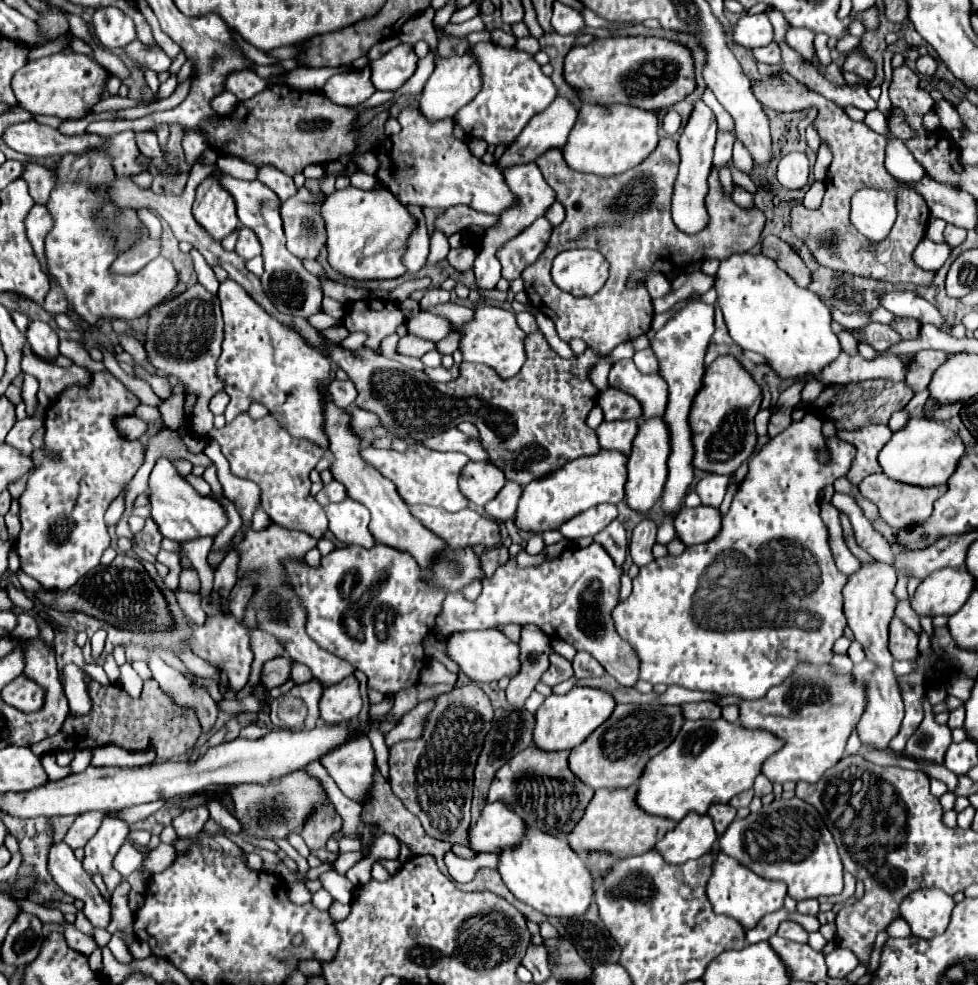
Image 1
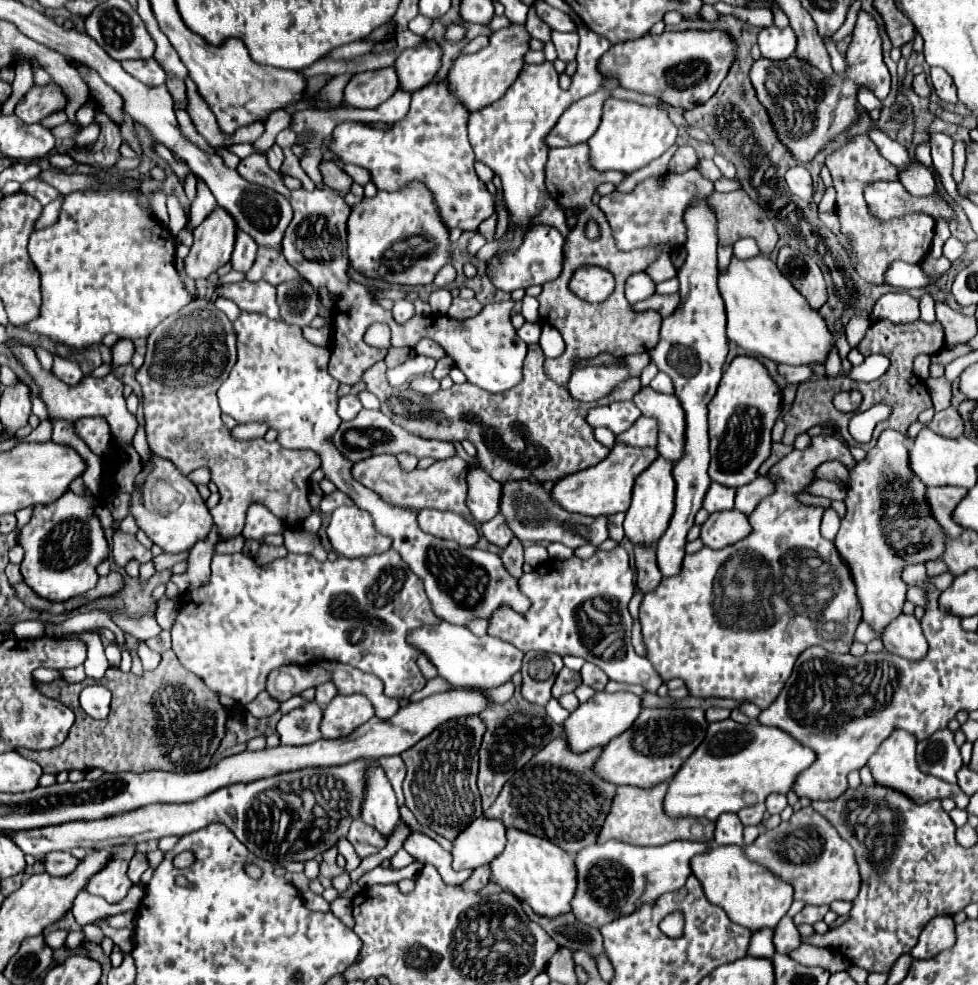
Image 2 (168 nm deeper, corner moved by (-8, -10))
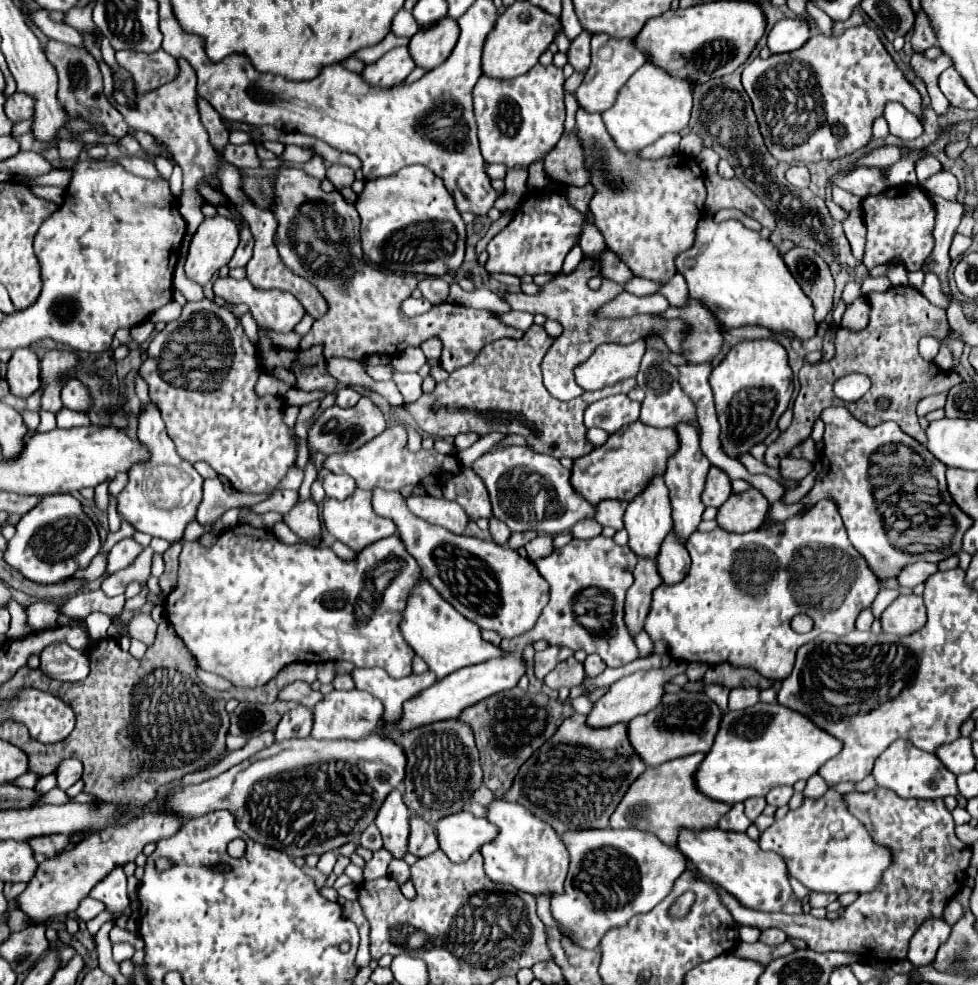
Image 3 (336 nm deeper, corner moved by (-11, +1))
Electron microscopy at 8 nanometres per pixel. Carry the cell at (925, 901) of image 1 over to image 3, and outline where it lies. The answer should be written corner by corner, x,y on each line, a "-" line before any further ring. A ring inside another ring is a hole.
928,919
920,925
918,933
910,941
908,959
914,967
932,965
938,947
950,937
950,925
944,919

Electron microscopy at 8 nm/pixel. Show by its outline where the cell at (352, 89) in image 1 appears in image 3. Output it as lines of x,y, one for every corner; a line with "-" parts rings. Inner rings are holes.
396,47
388,51
382,59
378,59
372,65
366,65
364,77
370,85
380,85
380,87
390,87
402,83
412,71
414,71
414,61
408,53
408,47

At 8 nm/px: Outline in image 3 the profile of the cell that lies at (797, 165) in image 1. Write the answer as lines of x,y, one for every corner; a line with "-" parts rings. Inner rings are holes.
792,165
786,171
786,181
794,187
808,187
810,185
810,173
804,165

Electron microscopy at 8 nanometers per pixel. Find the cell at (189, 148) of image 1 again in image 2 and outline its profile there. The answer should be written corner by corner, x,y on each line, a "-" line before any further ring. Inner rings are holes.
197,178
197,196
191,202
191,210
189,210
189,220
185,227
191,232
195,230
195,226
199,222
205,220
205,216
211,212
211,208
215,208
217,202
213,200
213,194
209,192
209,188
205,188
205,182
201,178

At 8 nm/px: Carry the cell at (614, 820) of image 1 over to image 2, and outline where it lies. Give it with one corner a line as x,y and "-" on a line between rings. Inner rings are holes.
667,782
657,784
653,788
635,788
635,786
617,786
613,796
613,804
605,824
601,828
601,836
597,842
621,840
633,846
663,846
673,840
713,840
715,824
709,820
693,820
693,818
667,818
663,814
663,796
667,790

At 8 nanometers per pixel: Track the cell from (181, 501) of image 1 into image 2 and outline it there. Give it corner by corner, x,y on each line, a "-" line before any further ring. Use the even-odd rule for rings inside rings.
151,458
151,468
143,474
143,480
135,484
131,514
135,516
139,528
161,546
165,552
183,552
193,548
195,542
205,540
213,528
213,518
195,484
167,458

